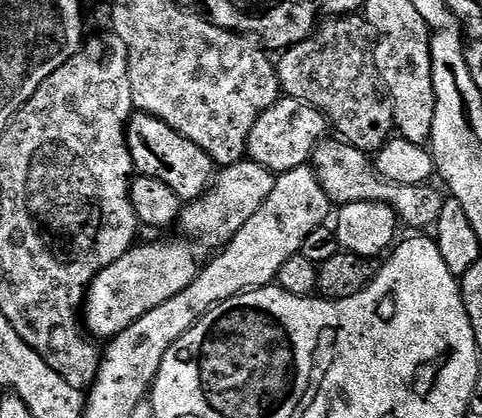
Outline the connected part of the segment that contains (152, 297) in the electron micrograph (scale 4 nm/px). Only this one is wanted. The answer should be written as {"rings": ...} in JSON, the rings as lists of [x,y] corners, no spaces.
{"rings":[[[181,240],[171,245],[166,241],[135,244],[123,257],[116,259],[116,263],[94,276],[84,302],[84,329],[91,338],[114,337],[124,331],[124,327],[136,323],[140,315],[148,315],[152,307],[160,307],[160,303],[172,299],[172,295],[180,295],[184,287],[198,278],[200,260],[193,249],[195,246],[189,240]]]}

